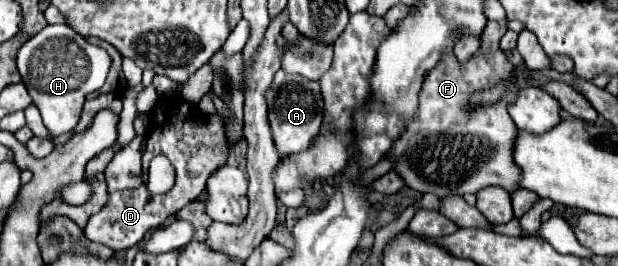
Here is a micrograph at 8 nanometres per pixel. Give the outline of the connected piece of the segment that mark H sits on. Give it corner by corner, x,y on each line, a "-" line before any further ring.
46,25
20,47
16,63
34,105
42,113
50,139
56,139
76,127
86,95
104,85
110,69
110,55
102,47
90,45
68,25

